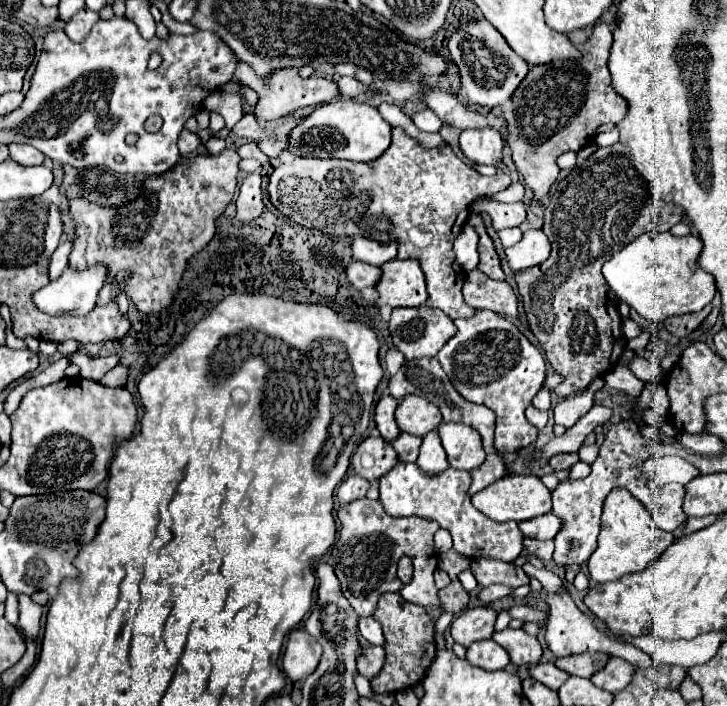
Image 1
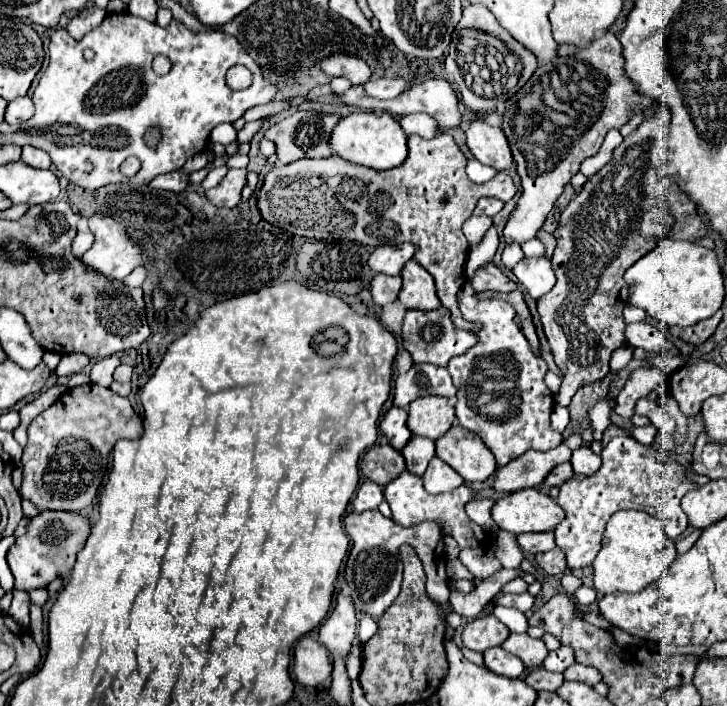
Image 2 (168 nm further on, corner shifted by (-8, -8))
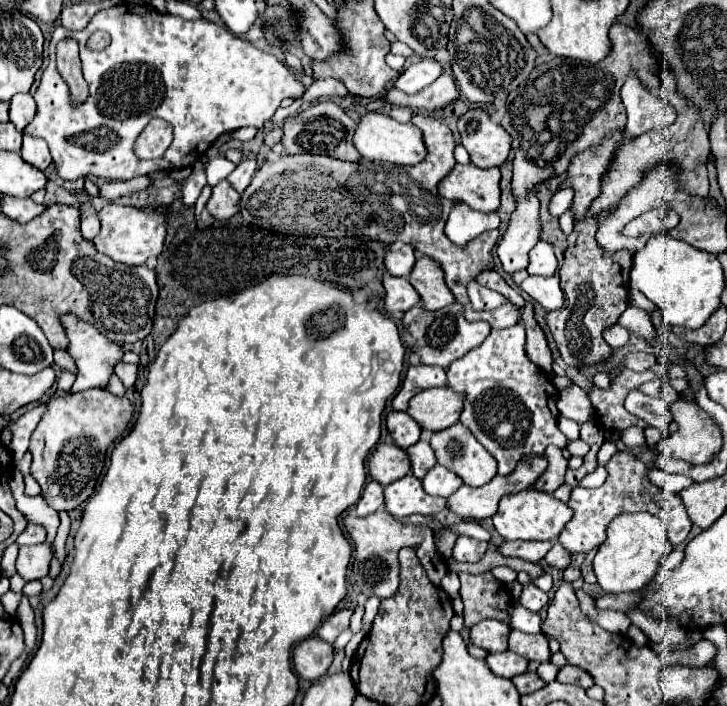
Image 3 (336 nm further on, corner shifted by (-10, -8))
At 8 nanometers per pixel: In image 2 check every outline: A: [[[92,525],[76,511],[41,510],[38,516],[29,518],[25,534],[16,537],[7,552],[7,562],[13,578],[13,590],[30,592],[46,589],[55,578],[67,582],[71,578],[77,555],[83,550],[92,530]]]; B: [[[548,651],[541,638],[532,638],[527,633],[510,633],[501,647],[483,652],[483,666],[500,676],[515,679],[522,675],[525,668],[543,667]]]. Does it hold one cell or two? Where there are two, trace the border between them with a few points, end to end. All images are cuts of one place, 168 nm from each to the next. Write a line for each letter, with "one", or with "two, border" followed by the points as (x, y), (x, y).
A: one
B: two, border (501, 647), (513, 653), (525, 667)

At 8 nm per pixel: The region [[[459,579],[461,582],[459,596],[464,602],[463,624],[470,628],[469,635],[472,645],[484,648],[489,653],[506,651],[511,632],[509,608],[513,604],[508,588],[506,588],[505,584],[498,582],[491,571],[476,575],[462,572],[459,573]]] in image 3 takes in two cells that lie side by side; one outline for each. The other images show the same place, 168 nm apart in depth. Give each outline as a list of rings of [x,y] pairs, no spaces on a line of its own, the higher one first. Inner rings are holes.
[[[491,571],[483,574],[459,573],[461,587],[459,596],[463,603],[464,626],[472,628],[487,618],[495,618],[510,624],[509,608],[513,604],[505,584],[494,578]]]
[[[487,618],[472,626],[469,635],[472,645],[484,648],[491,653],[506,651],[510,632],[511,626],[505,622]]]

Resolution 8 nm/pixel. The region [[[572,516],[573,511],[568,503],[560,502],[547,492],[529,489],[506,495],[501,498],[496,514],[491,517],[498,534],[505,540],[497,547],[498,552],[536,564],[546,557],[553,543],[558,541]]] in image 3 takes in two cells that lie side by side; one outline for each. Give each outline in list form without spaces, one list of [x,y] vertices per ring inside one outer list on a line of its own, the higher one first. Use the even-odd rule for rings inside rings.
[[[529,489],[501,498],[498,510],[491,518],[498,534],[505,541],[550,541],[555,543],[572,516],[573,511],[568,503],[560,502],[554,498],[553,494]]]
[[[505,541],[497,547],[498,552],[503,556],[511,556],[534,564],[546,557],[547,552],[552,548],[550,541]]]

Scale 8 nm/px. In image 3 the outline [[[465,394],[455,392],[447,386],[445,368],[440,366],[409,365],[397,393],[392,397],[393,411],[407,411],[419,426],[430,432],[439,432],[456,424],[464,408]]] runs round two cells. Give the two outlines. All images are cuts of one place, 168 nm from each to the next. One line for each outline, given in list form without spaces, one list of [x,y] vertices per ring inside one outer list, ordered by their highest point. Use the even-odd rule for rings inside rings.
[[[420,364],[419,366],[409,365],[404,370],[404,376],[397,393],[392,397],[393,411],[407,411],[412,397],[422,390],[432,387],[447,385],[447,375],[445,368],[440,366],[429,366]]]
[[[447,385],[432,387],[411,398],[407,414],[424,430],[439,432],[459,421],[464,400],[465,394],[455,392]]]

